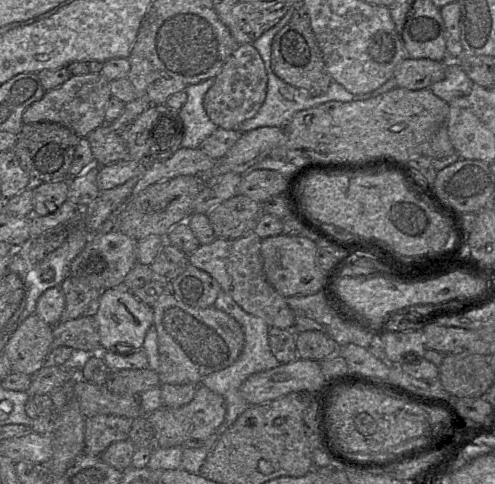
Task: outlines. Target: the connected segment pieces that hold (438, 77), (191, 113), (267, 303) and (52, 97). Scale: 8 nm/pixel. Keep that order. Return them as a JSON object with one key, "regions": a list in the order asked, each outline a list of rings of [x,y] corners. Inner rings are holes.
{"regions":[[[[407,58],[395,67],[392,78],[399,88],[427,89],[444,79],[446,64],[445,61]]],[[[209,78],[185,89],[187,101],[178,111],[178,117],[183,122],[181,147],[199,148],[203,141],[218,129],[203,106],[205,94],[214,84],[214,80],[215,78]]],[[[250,232],[238,239],[223,240],[216,238],[212,243],[200,245],[188,255],[188,264],[210,274],[244,311],[261,318],[269,328],[294,331],[294,314],[286,302],[266,280],[260,246],[262,239]]],[[[102,73],[71,75],[60,86],[48,90],[43,97],[26,108],[22,115],[25,124],[54,122],[71,129],[79,137],[87,137],[95,128],[105,124],[105,112],[111,98],[110,81]]]]}

